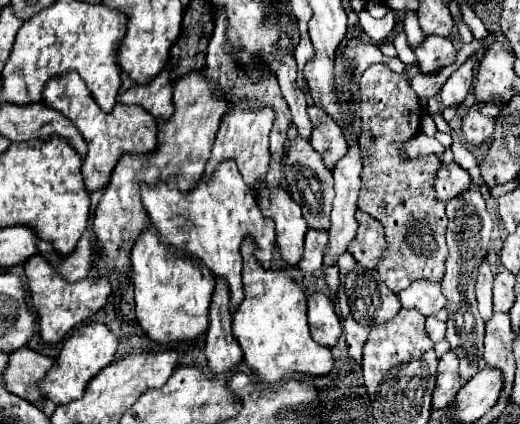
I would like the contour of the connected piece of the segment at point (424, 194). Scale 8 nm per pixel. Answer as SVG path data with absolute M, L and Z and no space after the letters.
M373 64L363 72L359 82L359 118L363 130L359 148L363 152L363 186L357 204L359 210L371 214L385 228L389 252L379 262L379 278L395 294L411 286L415 280L443 280L447 260L447 214L445 204L437 200L433 188L441 160L431 154L403 162L399 154L403 142L413 138L421 124L423 108L419 104L419 96L409 84L409 76L417 72L417 68L407 68L407 74L399 76L385 64Z

